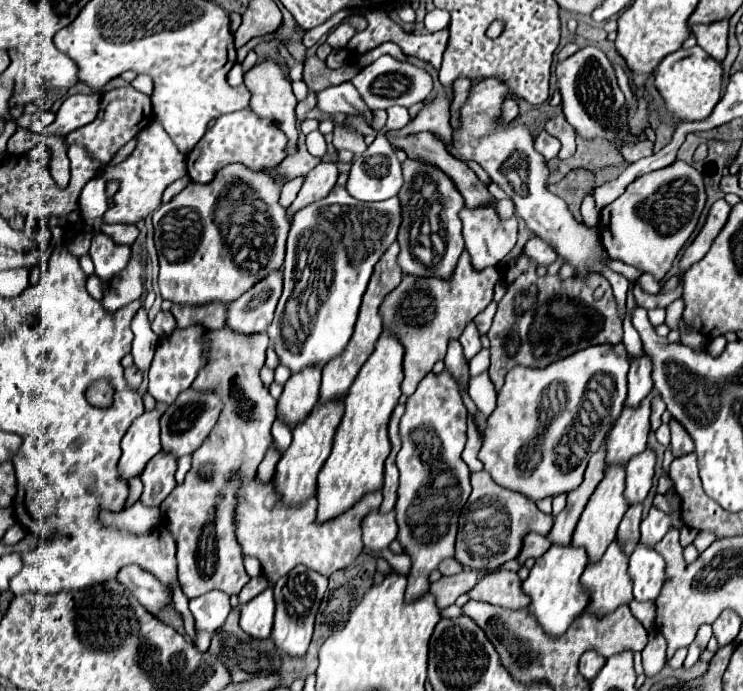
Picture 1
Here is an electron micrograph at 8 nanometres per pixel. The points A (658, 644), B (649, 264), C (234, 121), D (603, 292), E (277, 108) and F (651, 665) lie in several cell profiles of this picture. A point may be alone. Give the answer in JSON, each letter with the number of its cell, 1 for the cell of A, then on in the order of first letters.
{"A":1,"B":2,"C":3,"D":4,"E":5,"F":1}

